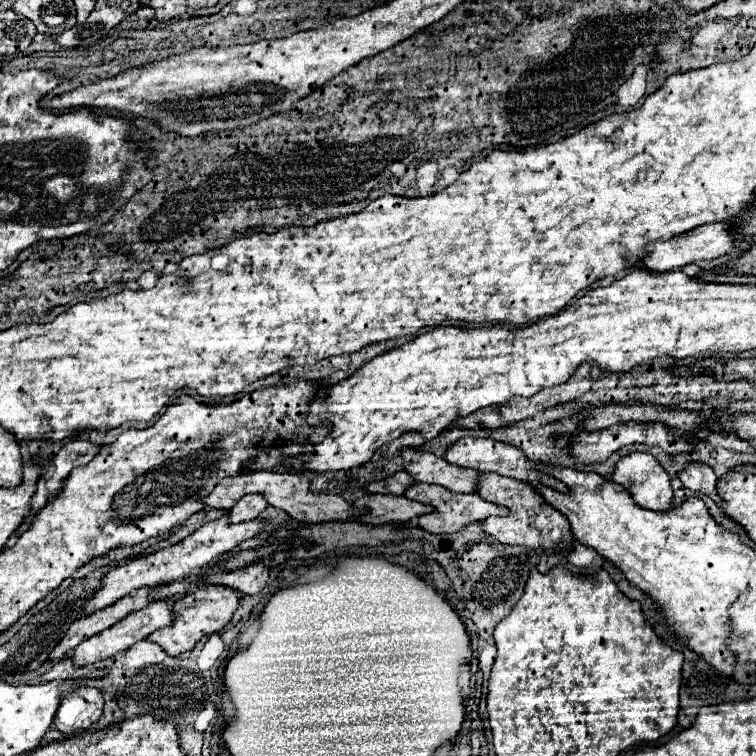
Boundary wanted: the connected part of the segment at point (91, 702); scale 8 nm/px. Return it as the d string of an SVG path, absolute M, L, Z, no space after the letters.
M80 688L62 698L62 704L54 716L54 726L64 734L74 734L88 730L94 722L100 720L104 708L102 690L98 688Z

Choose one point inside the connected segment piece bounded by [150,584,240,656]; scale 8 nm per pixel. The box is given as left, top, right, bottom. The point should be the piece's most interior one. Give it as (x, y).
(208, 610)

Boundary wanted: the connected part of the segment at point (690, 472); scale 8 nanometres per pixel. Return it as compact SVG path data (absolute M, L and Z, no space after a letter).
M692 462L688 464L680 474L678 474L680 482L684 484L684 488L692 490L692 492L700 492L700 494L706 494L710 496L714 502L718 498L716 494L716 474L712 472L710 466L706 464L700 464L700 462Z

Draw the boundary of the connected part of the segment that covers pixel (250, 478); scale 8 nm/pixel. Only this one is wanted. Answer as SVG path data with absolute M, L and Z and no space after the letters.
M252 472L252 474L238 474L234 480L222 480L218 488L210 496L206 496L206 504L210 508L220 508L220 510L230 510L236 500L240 500L244 494L262 494L266 502L274 508L280 508L288 512L294 520L298 522L308 522L308 524L320 524L320 522L330 522L330 520L354 520L356 512L354 506L348 504L342 496L332 496L332 494L314 494L308 490L308 478L304 474L278 474L278 472Z

